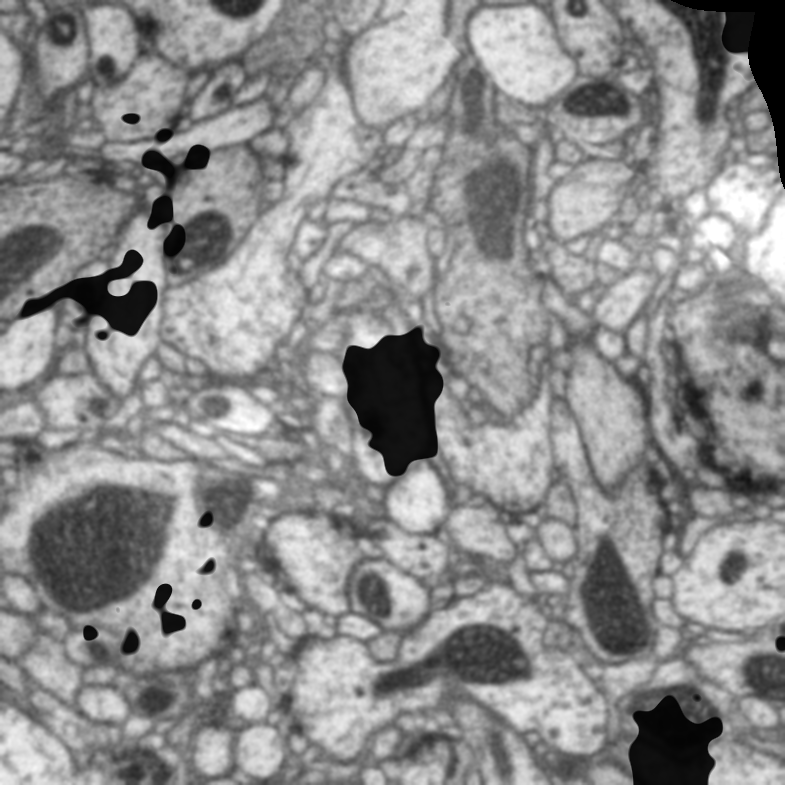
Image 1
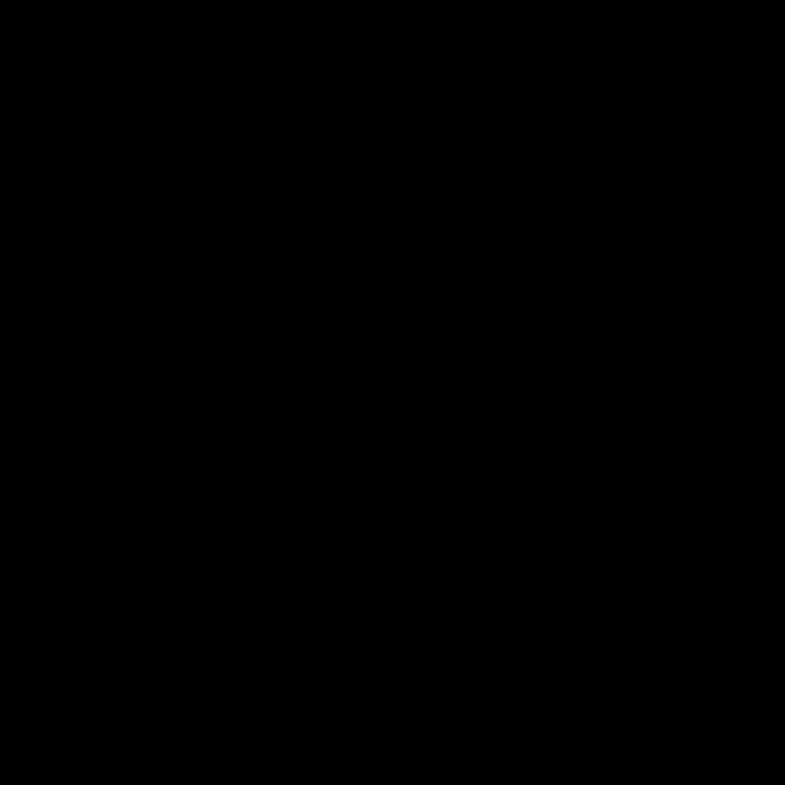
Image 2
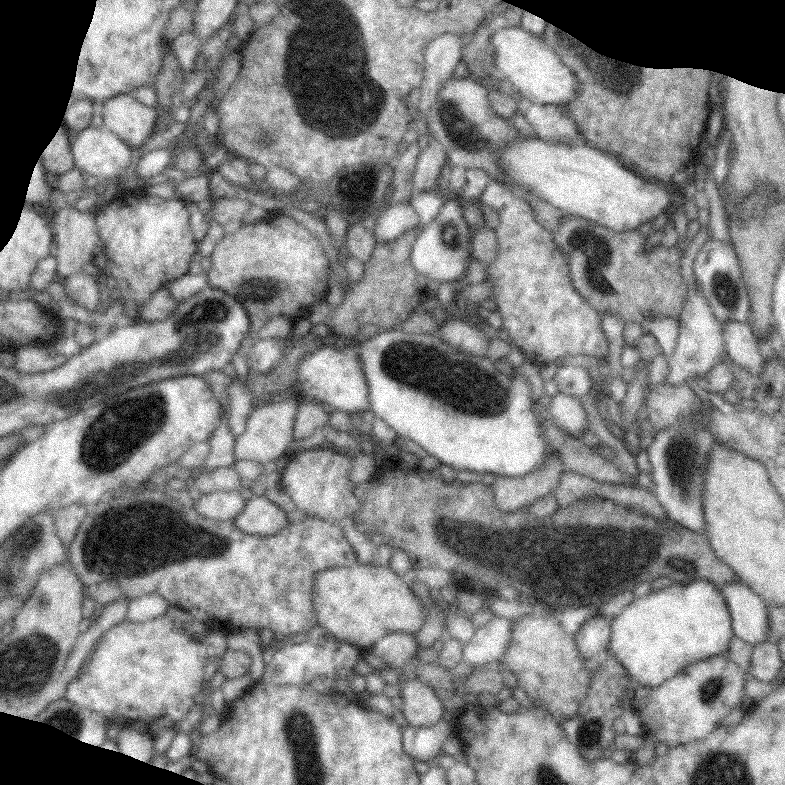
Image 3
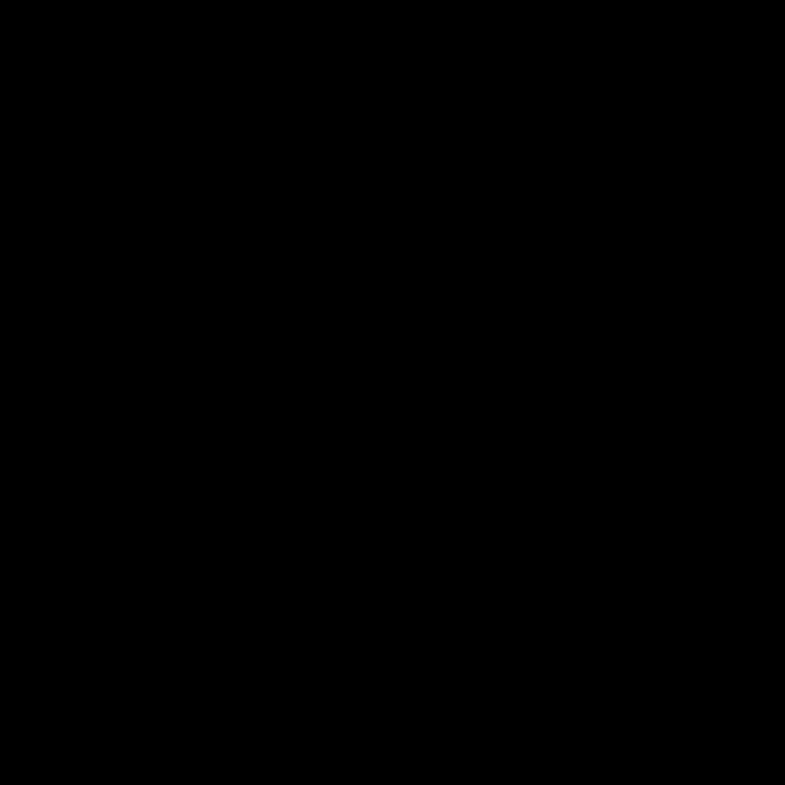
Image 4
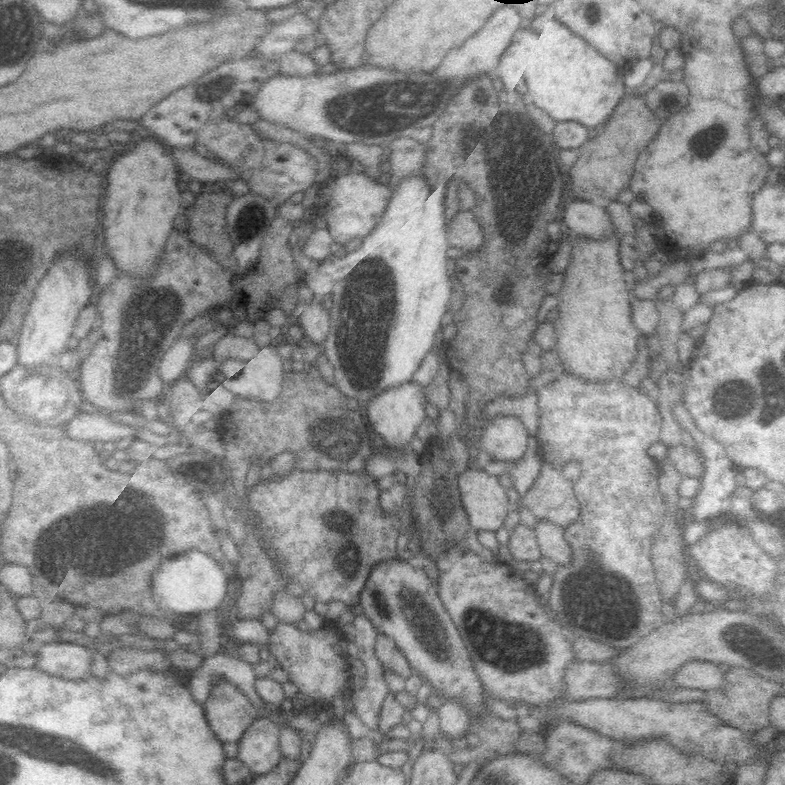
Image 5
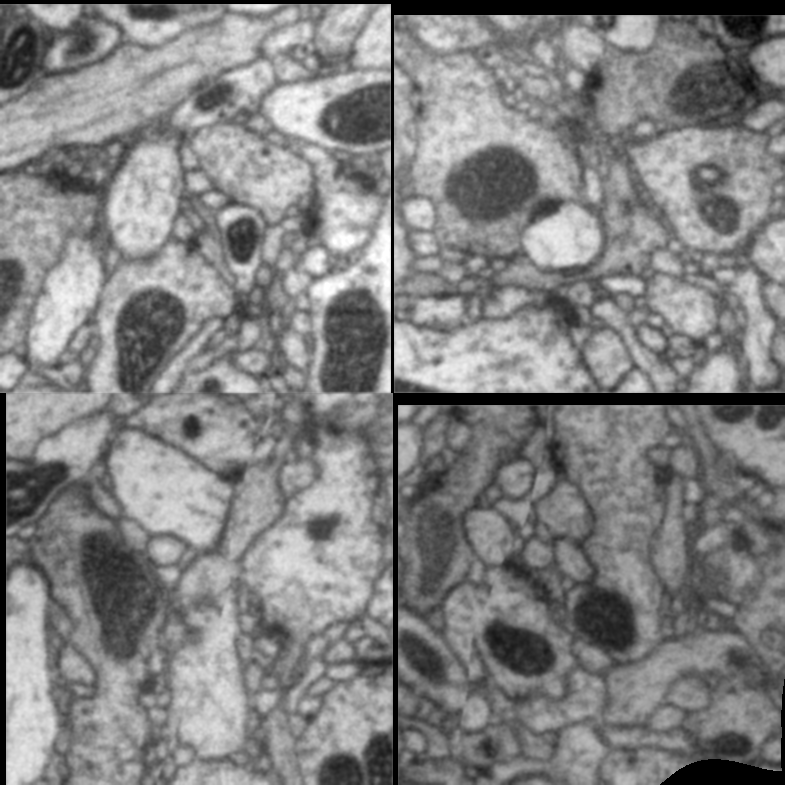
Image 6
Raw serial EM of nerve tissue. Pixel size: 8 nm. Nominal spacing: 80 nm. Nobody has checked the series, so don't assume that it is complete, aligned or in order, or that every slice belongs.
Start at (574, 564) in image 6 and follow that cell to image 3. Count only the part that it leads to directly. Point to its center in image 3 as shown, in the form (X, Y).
(220, 506)

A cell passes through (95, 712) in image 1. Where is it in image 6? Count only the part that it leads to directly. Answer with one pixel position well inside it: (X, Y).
(445, 312)

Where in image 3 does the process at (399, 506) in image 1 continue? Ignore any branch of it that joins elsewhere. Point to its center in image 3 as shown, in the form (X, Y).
(332, 375)

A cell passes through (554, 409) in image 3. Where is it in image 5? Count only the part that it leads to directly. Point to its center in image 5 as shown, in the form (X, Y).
(354, 207)

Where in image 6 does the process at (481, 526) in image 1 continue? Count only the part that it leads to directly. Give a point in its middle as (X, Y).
(489, 534)

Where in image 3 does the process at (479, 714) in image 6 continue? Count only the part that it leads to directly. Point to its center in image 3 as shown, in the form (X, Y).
(36, 359)

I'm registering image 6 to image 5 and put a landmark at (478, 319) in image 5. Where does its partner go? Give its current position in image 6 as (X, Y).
(91, 754)

